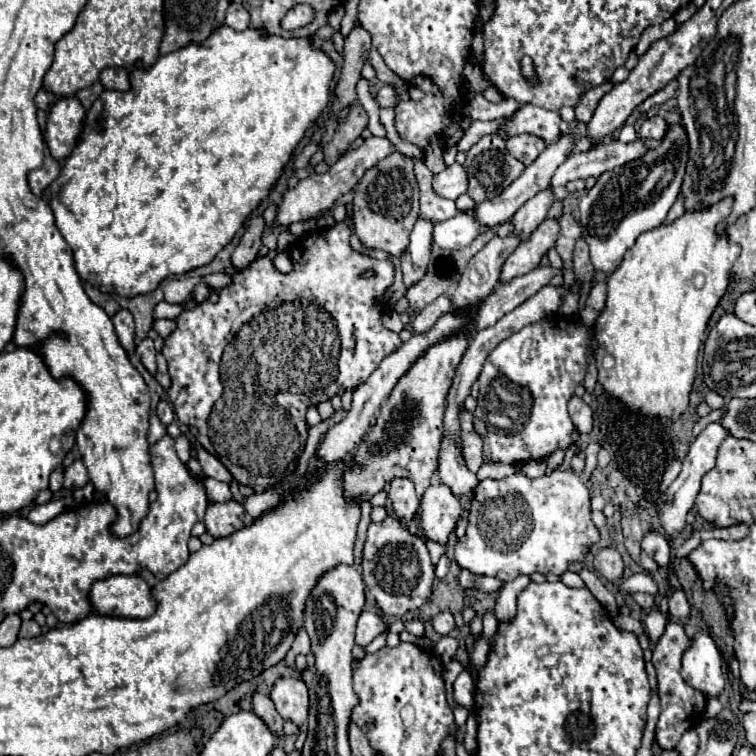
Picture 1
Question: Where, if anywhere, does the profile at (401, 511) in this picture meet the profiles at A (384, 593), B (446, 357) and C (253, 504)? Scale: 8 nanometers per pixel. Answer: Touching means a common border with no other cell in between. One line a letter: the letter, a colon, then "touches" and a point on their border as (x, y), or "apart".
A: touches (402, 526)
B: touches (411, 481)
C: apart

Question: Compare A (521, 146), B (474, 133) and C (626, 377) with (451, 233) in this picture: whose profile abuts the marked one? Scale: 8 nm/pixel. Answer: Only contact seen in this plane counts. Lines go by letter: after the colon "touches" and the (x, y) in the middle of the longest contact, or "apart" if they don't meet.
A: apart
B: apart
C: apart

